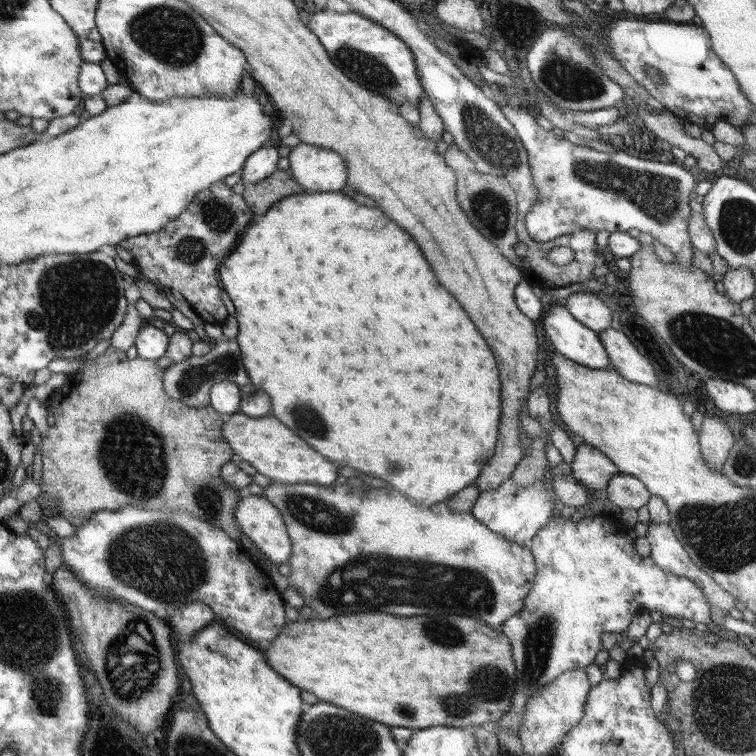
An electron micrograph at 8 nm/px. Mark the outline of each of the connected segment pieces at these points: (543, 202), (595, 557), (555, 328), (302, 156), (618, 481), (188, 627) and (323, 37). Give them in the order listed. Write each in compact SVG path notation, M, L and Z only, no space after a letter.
M501 104L500 108L513 123L517 135L525 145L529 156L530 172L533 172L534 183L538 187L536 204L525 216L525 227L535 241L550 242L578 229L592 232L608 230L610 233L619 233L626 232L629 228L636 228L640 232L651 234L654 239L669 248L676 257L674 260L676 264L692 265L695 250L690 245L693 244L689 232L690 212L693 212L690 208L690 194L694 192L697 182L688 168L678 161L663 163L643 160L626 152L606 153L576 145L540 127L534 116L526 109L526 105Z
M555 517L530 540L530 551L537 560L535 586L516 616L510 616L500 630L513 645L517 665L517 686L513 706L496 723L509 733L521 732L526 702L563 672L584 669L602 650L600 634L626 631L635 614L657 610L665 617L688 618L695 624L708 624L712 609L702 590L684 576L664 572L650 557L640 558L632 542L616 538L588 538L590 528L602 528L602 518L588 517L572 522Z
M554 304L542 320L544 332L555 350L582 366L612 369L612 363L601 338L574 317L564 306Z
M301 142L290 148L288 162L298 184L308 192L336 192L346 187L348 165L340 153Z
M619 472L606 488L608 499L621 509L638 511L651 498L646 486L634 476Z
M188 602L175 611L170 622L180 635L186 634L190 637L200 632L202 628L210 626L210 622L215 619L213 609L204 602Z
M330 9L317 10L308 22L329 56L346 74L380 96L386 96L396 105L410 103L418 108L425 95L414 52L384 25L358 13L339 14Z

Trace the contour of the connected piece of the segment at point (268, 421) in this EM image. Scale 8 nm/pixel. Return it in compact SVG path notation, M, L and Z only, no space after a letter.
M245 413L230 414L222 424L222 437L228 441L238 461L244 460L258 471L258 476L264 475L276 483L331 486L339 476L336 464L326 460L322 453L318 454L311 444L272 414L262 418Z

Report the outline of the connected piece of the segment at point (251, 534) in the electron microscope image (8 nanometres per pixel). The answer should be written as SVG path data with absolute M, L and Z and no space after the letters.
M244 493L241 500L238 500L237 511L235 517L238 522L238 530L242 531L242 538L250 538L254 542L253 546L258 547L270 561L277 565L288 563L290 556L293 556L293 540L290 538L289 532L286 531L287 525L283 520L283 514L272 501L266 499L264 495L254 495L251 493Z

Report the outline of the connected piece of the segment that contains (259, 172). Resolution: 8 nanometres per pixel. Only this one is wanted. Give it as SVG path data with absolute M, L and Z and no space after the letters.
M269 143L259 148L249 156L245 166L242 168L241 181L246 183L256 183L273 174L278 169L280 153L276 143Z

